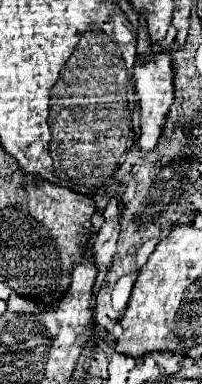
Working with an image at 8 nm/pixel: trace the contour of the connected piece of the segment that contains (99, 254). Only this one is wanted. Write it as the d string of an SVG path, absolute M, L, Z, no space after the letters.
M112 197L106 211L104 211L104 225L96 235L96 241L92 245L92 261L98 267L98 283L96 283L96 293L100 291L100 283L104 273L112 267L114 253L116 253L116 241L120 233L120 201L118 197Z

